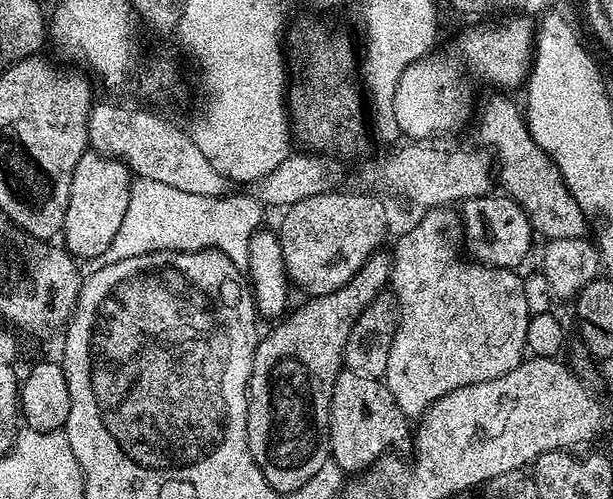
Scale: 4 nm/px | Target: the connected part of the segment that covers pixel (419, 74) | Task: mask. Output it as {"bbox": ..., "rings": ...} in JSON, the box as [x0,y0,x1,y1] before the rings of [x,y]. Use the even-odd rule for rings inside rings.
{"bbox":[392,53,471,141],"rings":[[[431,53],[420,61],[408,65],[400,85],[396,85],[396,97],[392,109],[399,132],[410,141],[430,141],[433,135],[446,135],[458,131],[466,122],[471,122],[470,95],[462,84],[462,79],[450,55]]]}

